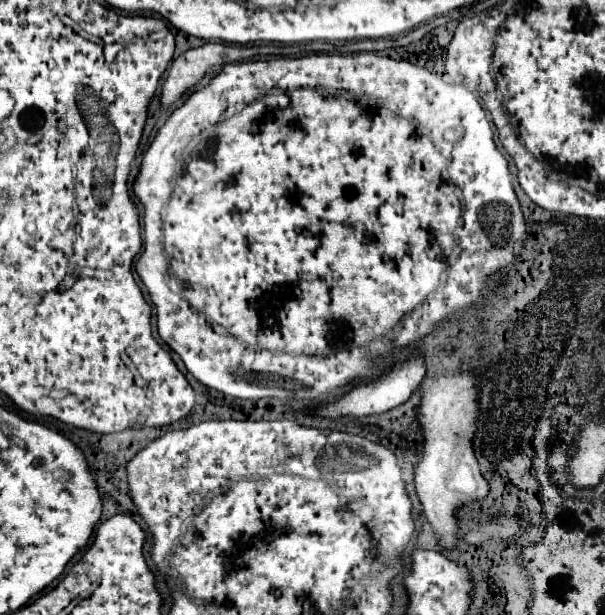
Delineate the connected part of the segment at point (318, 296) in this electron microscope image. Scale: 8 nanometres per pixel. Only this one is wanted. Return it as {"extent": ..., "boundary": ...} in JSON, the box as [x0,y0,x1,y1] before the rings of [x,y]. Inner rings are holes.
{"extent":[133,52,525,402],"boundary":[[[359,52],[359,54],[342,54],[342,56],[341,54],[311,54],[305,56],[305,60],[303,58],[277,58],[277,60],[269,60],[269,62],[227,64],[205,88],[193,92],[185,100],[185,104],[169,116],[169,120],[165,122],[165,126],[159,130],[159,134],[151,142],[149,150],[145,152],[139,176],[133,186],[135,194],[139,196],[139,200],[145,208],[143,252],[135,264],[135,270],[141,276],[143,284],[147,286],[151,302],[157,308],[159,336],[173,352],[179,354],[185,368],[201,384],[215,388],[227,396],[235,396],[235,398],[249,398],[249,400],[287,398],[287,400],[317,402],[321,398],[321,394],[329,396],[329,394],[335,394],[337,388],[347,388],[347,384],[351,386],[351,384],[371,380],[377,372],[378,362],[388,351],[414,346],[413,342],[421,340],[435,322],[443,322],[447,316],[451,316],[453,312],[457,312],[459,308],[465,308],[469,304],[481,304],[483,290],[489,288],[491,276],[495,272],[499,272],[503,266],[511,266],[509,260],[515,260],[517,230],[525,230],[525,222],[523,222],[523,214],[521,214],[519,202],[517,202],[513,186],[511,186],[507,160],[503,158],[503,154],[499,154],[497,146],[487,148],[487,144],[495,146],[493,130],[491,130],[491,124],[489,124],[481,104],[477,102],[477,98],[467,88],[463,88],[459,84],[447,84],[439,76],[435,76],[435,74],[427,72],[425,68],[419,68],[411,62],[397,62],[388,56],[379,56],[373,52]],[[327,88],[339,88],[339,90],[347,90],[351,94],[333,92]],[[353,94],[381,98],[387,102],[389,108],[379,100],[355,98]],[[237,104],[241,104],[241,106],[247,104],[247,108],[241,108],[239,112],[231,112],[231,106],[237,106]]]}

